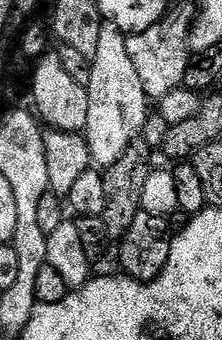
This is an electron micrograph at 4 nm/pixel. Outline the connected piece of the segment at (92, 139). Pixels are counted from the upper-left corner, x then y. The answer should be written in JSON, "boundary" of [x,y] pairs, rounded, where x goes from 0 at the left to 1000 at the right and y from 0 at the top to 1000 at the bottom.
{"boundary":[[[468,68],[455,118],[437,124],[437,162],[405,182],[410,229],[387,229],[401,279],[401,350],[383,400],[432,488],[505,485],[545,462],[590,418],[631,400],[662,356],[671,288],[640,256],[631,221],[581,162],[572,109],[532,71]]]}

